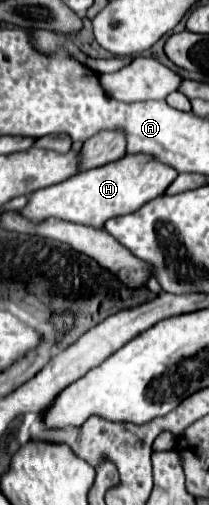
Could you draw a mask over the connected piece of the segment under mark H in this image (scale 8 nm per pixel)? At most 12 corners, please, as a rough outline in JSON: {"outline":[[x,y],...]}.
{"outline":[[147,154],[33,192],[21,214],[101,228],[165,194]]}

